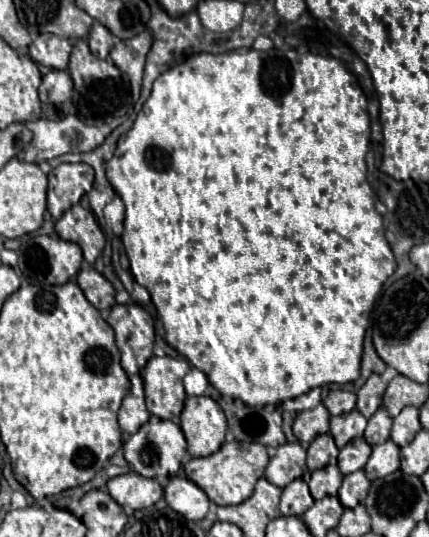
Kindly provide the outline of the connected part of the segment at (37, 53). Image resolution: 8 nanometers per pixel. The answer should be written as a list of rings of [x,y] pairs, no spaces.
[[[38,35],[30,45],[30,57],[50,69],[64,71],[68,67],[72,45],[68,39],[56,35]]]

